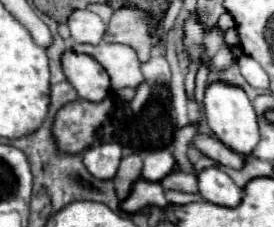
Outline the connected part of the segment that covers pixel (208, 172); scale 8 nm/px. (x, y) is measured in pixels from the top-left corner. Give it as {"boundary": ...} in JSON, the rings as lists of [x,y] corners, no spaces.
{"boundary":[[[216,166],[204,168],[198,172],[198,192],[204,200],[220,206],[234,208],[242,198],[242,188],[234,184],[234,180]]]}

